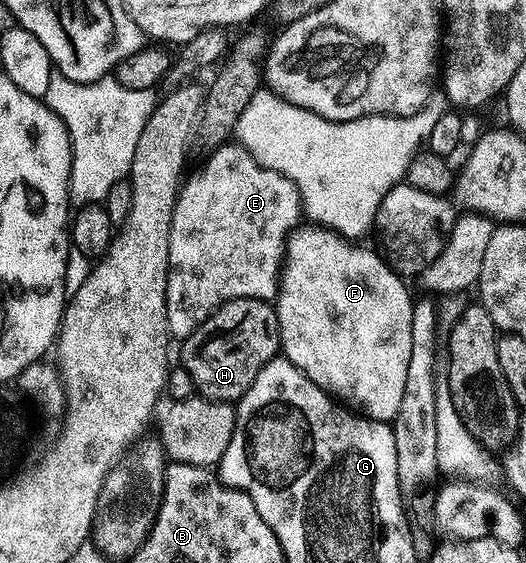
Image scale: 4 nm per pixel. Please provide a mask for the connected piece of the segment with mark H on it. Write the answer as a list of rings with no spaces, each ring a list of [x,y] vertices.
[[[237,298],[222,304],[216,312],[193,334],[182,341],[183,359],[181,365],[188,372],[194,384],[194,391],[205,400],[222,400],[224,402],[237,402],[253,386],[253,378],[257,378],[260,370],[270,360],[280,355],[279,323],[274,307],[266,300],[253,298]]]

